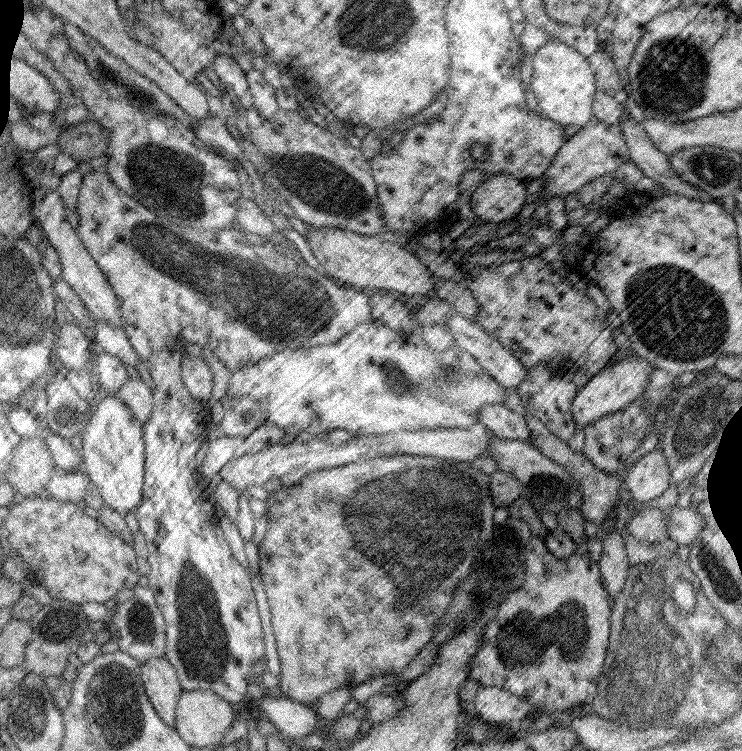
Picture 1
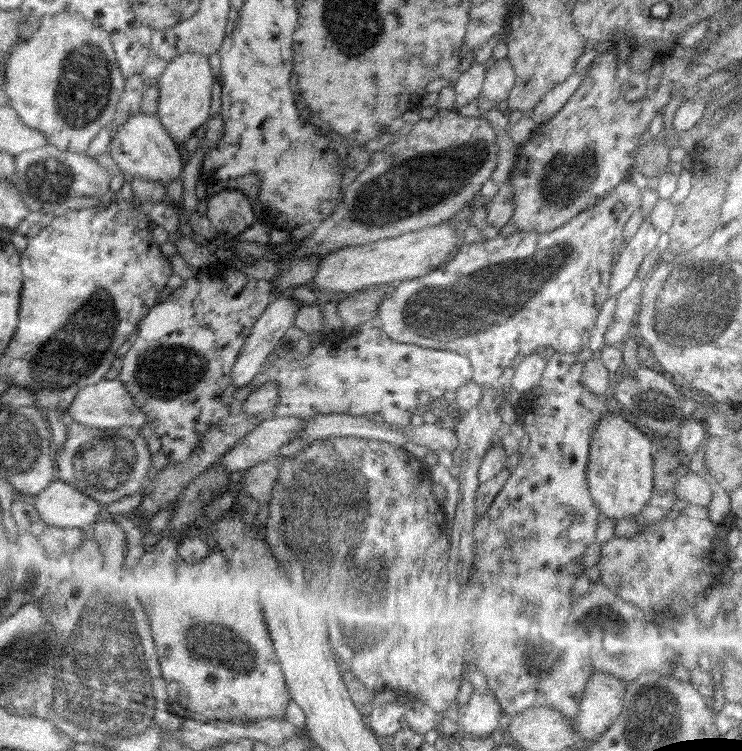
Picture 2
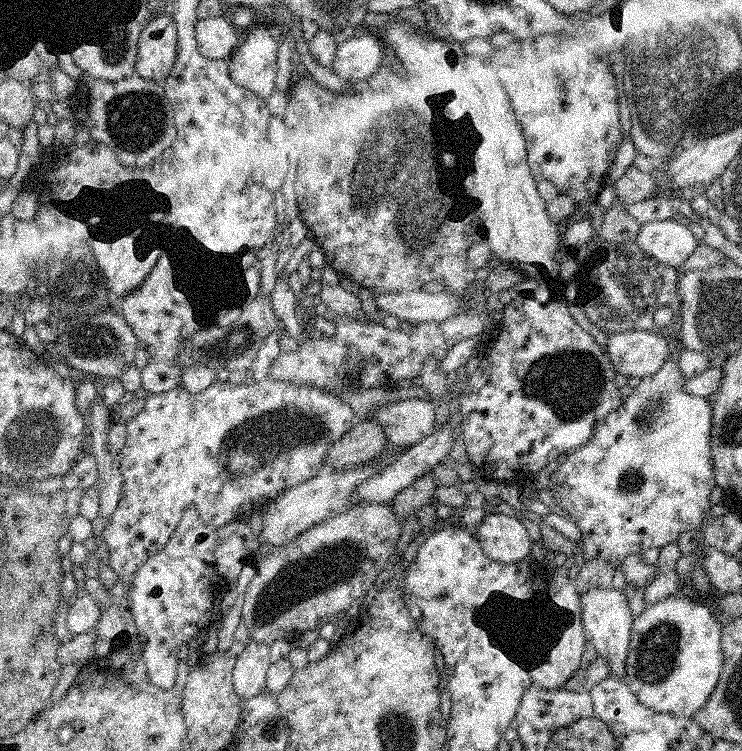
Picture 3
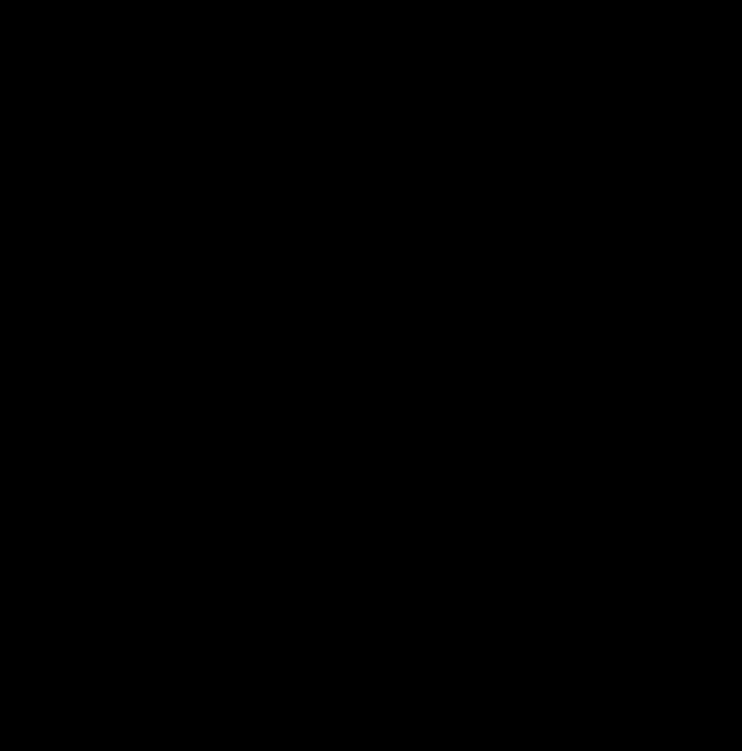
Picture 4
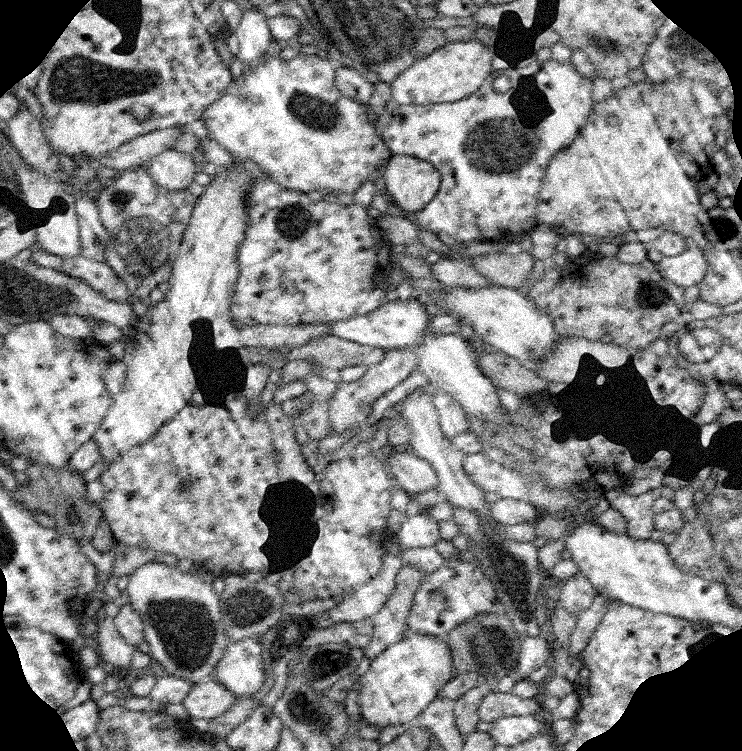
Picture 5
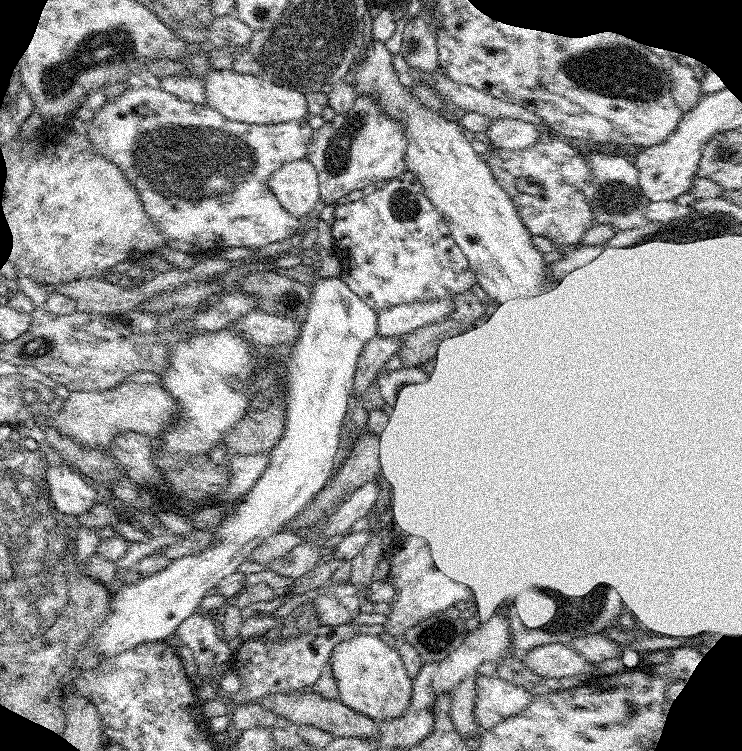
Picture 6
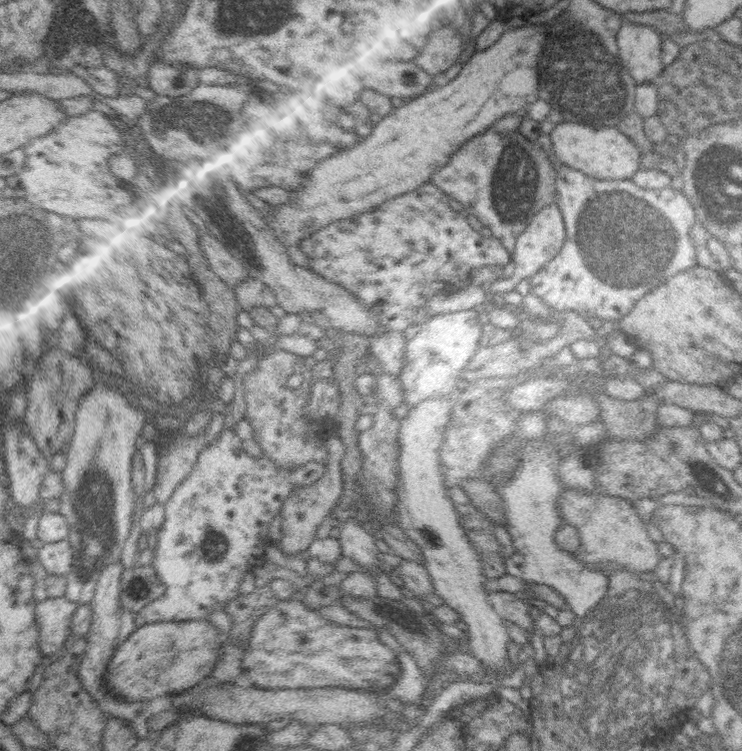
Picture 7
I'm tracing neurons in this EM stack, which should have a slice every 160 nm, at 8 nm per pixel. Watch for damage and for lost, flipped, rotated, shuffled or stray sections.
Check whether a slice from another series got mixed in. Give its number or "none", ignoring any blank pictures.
none

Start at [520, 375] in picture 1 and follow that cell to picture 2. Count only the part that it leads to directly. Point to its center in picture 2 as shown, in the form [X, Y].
[278, 320]

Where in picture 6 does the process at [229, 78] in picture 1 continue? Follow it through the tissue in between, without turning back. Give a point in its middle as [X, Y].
[9, 324]

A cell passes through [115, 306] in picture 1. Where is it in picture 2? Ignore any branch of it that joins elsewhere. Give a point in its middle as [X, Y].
[645, 240]

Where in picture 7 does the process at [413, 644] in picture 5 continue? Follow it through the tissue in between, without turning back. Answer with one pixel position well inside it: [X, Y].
[156, 659]

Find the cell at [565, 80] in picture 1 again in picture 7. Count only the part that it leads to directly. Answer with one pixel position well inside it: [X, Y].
[605, 153]

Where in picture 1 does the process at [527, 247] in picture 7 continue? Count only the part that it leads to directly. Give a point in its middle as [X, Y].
[498, 199]

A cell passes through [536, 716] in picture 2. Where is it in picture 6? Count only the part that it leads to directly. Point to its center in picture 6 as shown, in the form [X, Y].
[551, 661]

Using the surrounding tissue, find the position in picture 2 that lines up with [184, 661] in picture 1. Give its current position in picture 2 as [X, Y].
[574, 669]

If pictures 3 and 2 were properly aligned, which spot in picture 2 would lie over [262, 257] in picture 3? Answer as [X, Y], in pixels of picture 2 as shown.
[482, 478]

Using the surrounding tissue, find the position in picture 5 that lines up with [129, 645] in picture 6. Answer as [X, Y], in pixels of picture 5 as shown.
[647, 601]

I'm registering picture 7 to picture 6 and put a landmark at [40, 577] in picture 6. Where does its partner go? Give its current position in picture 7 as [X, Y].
[585, 679]

